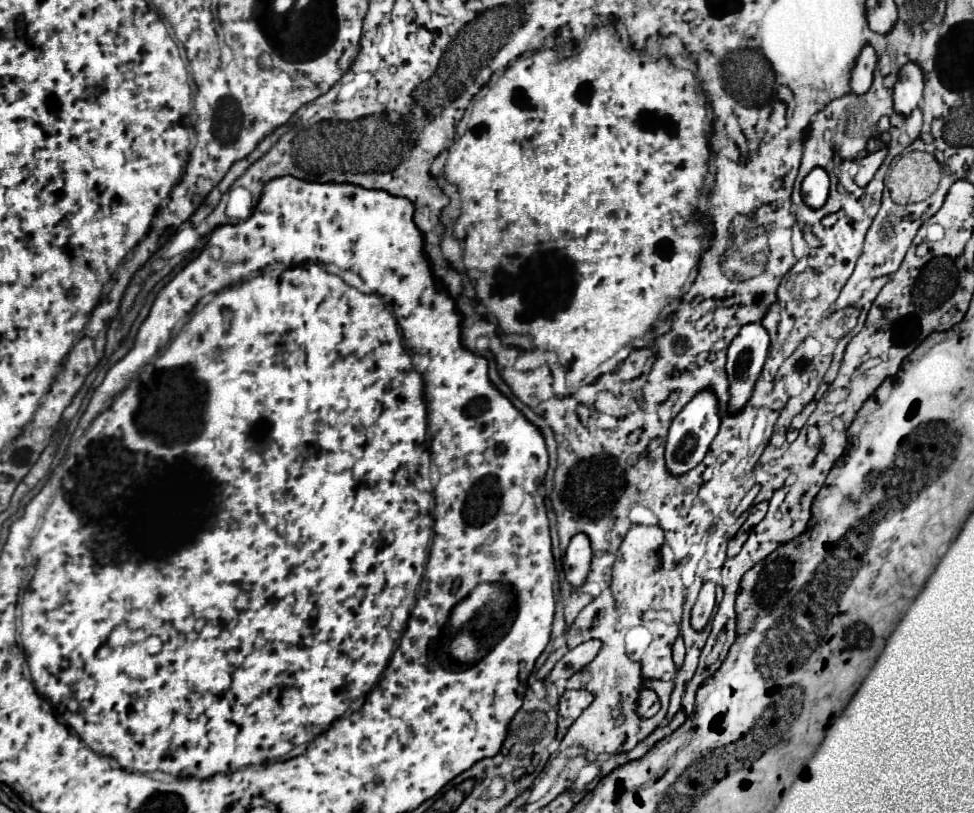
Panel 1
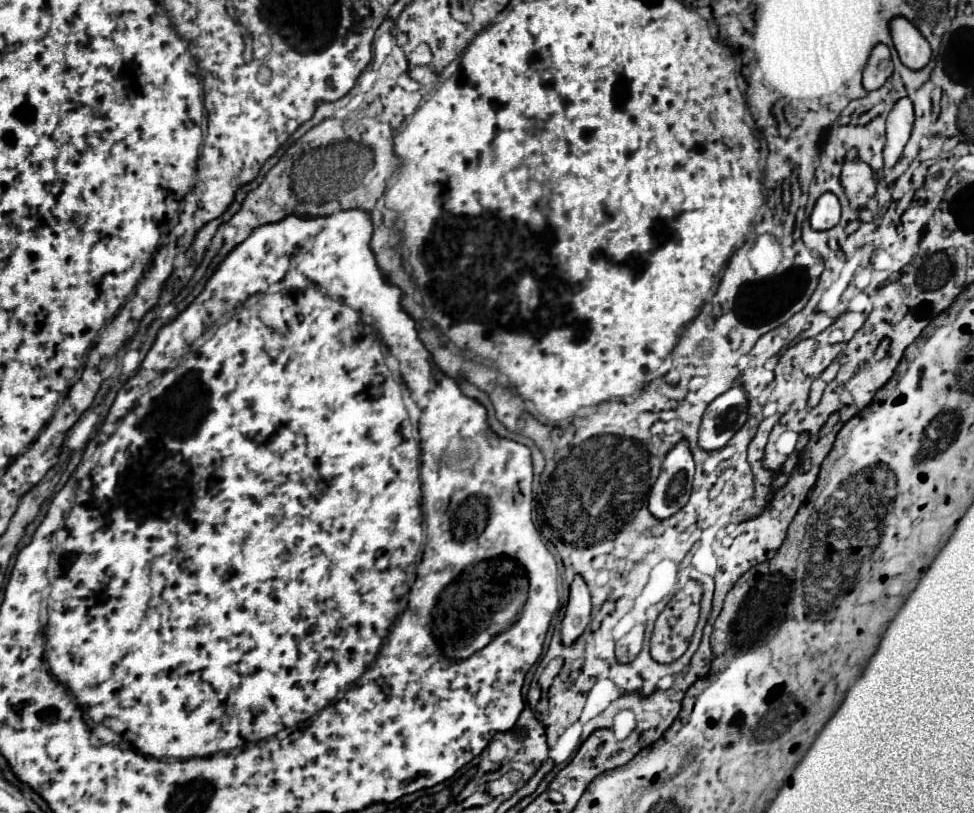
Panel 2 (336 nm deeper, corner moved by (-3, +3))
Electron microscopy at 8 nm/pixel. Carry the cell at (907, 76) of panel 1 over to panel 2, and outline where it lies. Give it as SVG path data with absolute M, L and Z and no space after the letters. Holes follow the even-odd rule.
M902 97L892 107L888 119L886 119L886 145L884 145L884 167L896 165L896 161L902 155L904 145L910 139L914 125L914 109L912 101L908 97Z

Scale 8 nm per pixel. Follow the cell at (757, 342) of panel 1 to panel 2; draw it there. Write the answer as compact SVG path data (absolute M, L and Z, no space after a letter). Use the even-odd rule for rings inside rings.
M742 383L732 385L716 397L702 419L698 445L706 451L724 447L748 419L748 395Z

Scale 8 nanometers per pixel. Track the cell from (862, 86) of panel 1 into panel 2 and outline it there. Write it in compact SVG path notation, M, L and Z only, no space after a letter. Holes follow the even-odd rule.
M876 45L872 49L872 55L870 55L868 65L864 69L864 89L866 91L880 89L890 75L892 75L890 49L886 45Z

